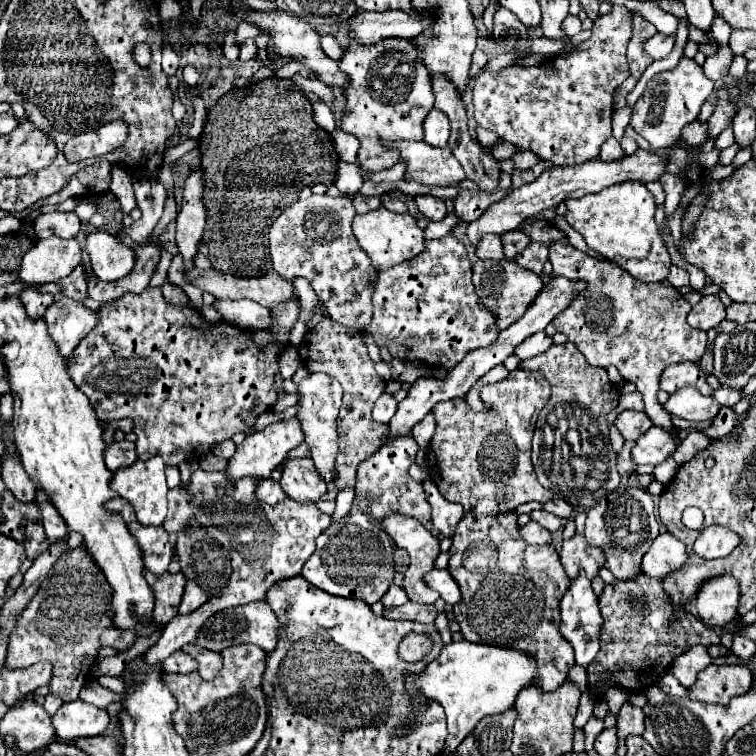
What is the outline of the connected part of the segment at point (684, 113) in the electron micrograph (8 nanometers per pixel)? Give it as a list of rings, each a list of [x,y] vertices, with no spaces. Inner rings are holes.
[[[682,57],[674,69],[662,71],[648,81],[646,91],[632,109],[630,125],[650,143],[652,149],[664,149],[676,143],[682,127],[698,117],[702,103],[712,95],[712,91],[714,83],[704,75],[702,67],[688,57]]]

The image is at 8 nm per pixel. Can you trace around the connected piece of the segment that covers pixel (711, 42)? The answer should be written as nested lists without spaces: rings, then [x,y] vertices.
[[[704,31],[704,33],[706,33],[706,41],[704,43],[698,43],[698,51],[702,51],[706,57],[710,57],[710,55],[714,55],[718,51],[718,43],[712,37],[710,31]]]

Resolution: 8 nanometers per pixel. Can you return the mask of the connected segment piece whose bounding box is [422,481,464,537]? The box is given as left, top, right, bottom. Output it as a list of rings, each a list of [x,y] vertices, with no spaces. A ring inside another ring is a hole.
[[[424,481],[424,491],[428,495],[428,503],[432,505],[432,525],[436,531],[440,531],[444,537],[454,537],[456,525],[464,515],[462,505],[458,503],[448,503],[438,487],[432,481]]]

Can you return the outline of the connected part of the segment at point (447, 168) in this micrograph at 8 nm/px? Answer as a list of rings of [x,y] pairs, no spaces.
[[[396,141],[384,143],[384,147],[400,153],[400,161],[406,165],[404,179],[412,179],[430,187],[456,185],[466,179],[464,169],[460,163],[456,163],[456,157],[452,157],[448,147],[430,147],[424,141]]]

